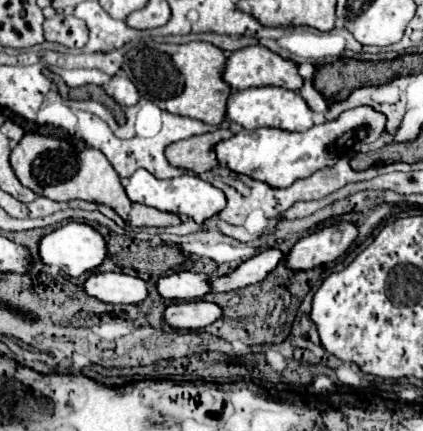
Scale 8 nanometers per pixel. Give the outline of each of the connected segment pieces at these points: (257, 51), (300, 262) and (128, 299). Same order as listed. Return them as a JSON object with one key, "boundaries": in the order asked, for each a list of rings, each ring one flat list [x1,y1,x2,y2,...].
{"boundaries":[[[246,46,232,52,226,58,222,78,232,90,244,90,244,88,254,88,254,86,280,86,286,90,300,90,302,86,302,78,298,74,296,64,292,60,280,58,278,54,266,50,264,46]],[[336,222,332,226,324,226,314,234,300,238,292,252,288,254,288,268,292,270,308,270,326,262,334,262,342,256,350,244,358,238,358,226,352,222]],[[106,272,92,274,86,280,84,290,108,304,138,304,148,296,148,282,140,276]]]}

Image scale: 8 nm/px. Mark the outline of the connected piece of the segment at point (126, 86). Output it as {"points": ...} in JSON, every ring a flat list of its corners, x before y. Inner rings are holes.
{"points":[[116,74,110,78,110,82,106,84,106,94,112,96,120,106,134,106,138,104,138,90,136,86,122,74]]}

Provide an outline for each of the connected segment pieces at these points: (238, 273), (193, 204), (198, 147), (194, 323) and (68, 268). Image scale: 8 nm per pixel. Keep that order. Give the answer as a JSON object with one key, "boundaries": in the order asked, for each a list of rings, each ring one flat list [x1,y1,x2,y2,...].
{"boundaries":[[[278,248,262,250,258,256,240,264,232,274,222,278,210,278,210,282,214,282,214,292,228,292,248,284,262,282,282,262,282,258,284,258,284,252]],[[140,168,136,170,128,182,126,182,126,194,132,202,138,204,146,204,146,206,154,206,158,210,166,210,166,212,174,212,174,214,184,214,188,218,192,218,194,222,202,224,204,220,216,216,222,212,222,208,226,206,224,202,224,192,204,180,200,180,194,174,184,174,178,178,170,178,170,180,160,180,154,178,148,170]],[[214,130,210,134,192,136,192,138,170,144,166,148,166,158,172,166,186,168,200,174,218,166,214,146,232,136,234,136,232,130]],[[206,300,178,302,164,310,162,320,174,330,200,330,222,316,220,306]],[[74,220,66,222,62,228,54,230,52,234,40,240,40,260,48,266,56,266,64,270,72,278,96,270,106,260,106,256,108,256,108,248,104,236,86,222,74,222]]]}

